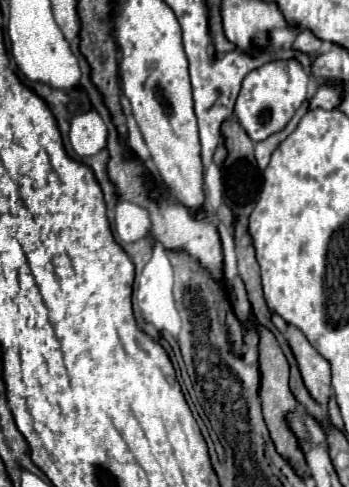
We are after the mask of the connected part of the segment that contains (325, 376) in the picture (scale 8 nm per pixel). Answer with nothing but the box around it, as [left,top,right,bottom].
[287,327,331,405]

